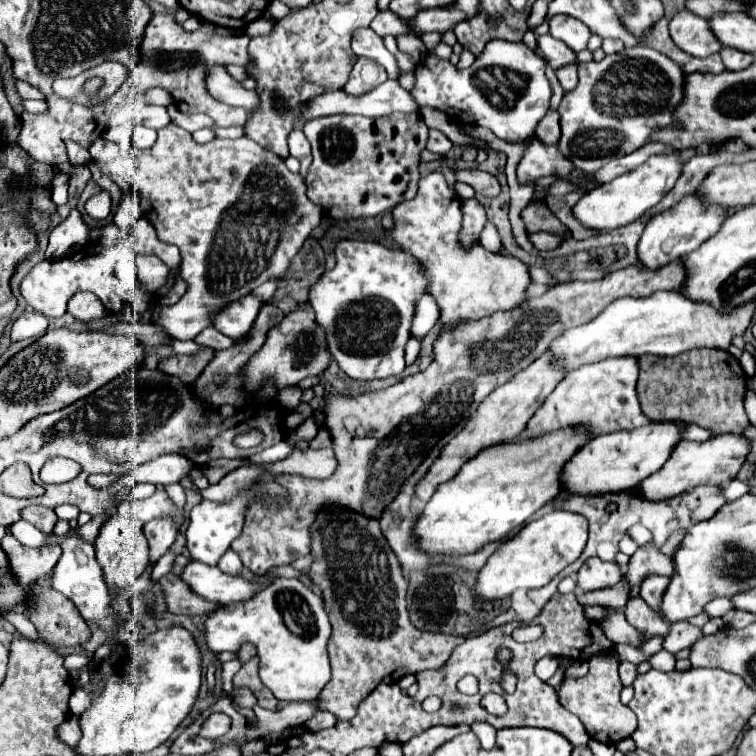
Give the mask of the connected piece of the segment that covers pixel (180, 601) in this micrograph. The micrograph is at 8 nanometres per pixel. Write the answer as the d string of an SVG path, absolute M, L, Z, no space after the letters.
M165 574L161 580L161 592L165 594L165 606L171 614L187 614L187 616L205 616L217 608L217 604L205 602L197 594L189 590L189 586L175 574Z

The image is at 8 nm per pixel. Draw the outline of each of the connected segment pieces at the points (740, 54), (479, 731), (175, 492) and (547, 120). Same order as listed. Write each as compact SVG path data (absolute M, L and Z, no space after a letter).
M723 46L721 48L721 58L723 58L727 70L743 70L753 62L755 54L745 54L743 50L733 50L729 46Z
M471 724L471 730L485 750L491 750L495 746L495 728L491 724Z
M167 484L165 492L169 494L169 498L175 504L175 508L183 510L183 506L185 506L185 490L183 490L183 486L181 484Z
M549 110L545 114L545 118L537 124L537 130L535 130L535 136L537 140L545 142L545 144L557 144L559 142L559 114Z

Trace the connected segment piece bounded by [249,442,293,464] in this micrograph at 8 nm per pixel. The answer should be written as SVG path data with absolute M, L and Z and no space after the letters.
M279 442L279 444L275 444L275 446L271 446L271 448L263 450L261 454L251 456L251 458L249 458L249 462L257 462L257 464L259 464L259 462L273 462L273 460L281 460L281 458L285 458L291 450L293 450L293 448L291 448L289 444Z

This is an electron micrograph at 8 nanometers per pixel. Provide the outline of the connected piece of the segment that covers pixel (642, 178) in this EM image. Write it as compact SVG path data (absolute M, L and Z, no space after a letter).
M679 152L667 154L667 156L657 156L657 158L651 156L637 170L623 174L623 176L615 178L613 182L587 190L579 198L579 202L573 206L573 216L581 226L585 226L589 230L597 230L597 232L611 232L615 228L631 224L633 220L641 218L649 208L653 208L675 186L675 180L679 178L681 168L683 168L683 164L679 162Z

